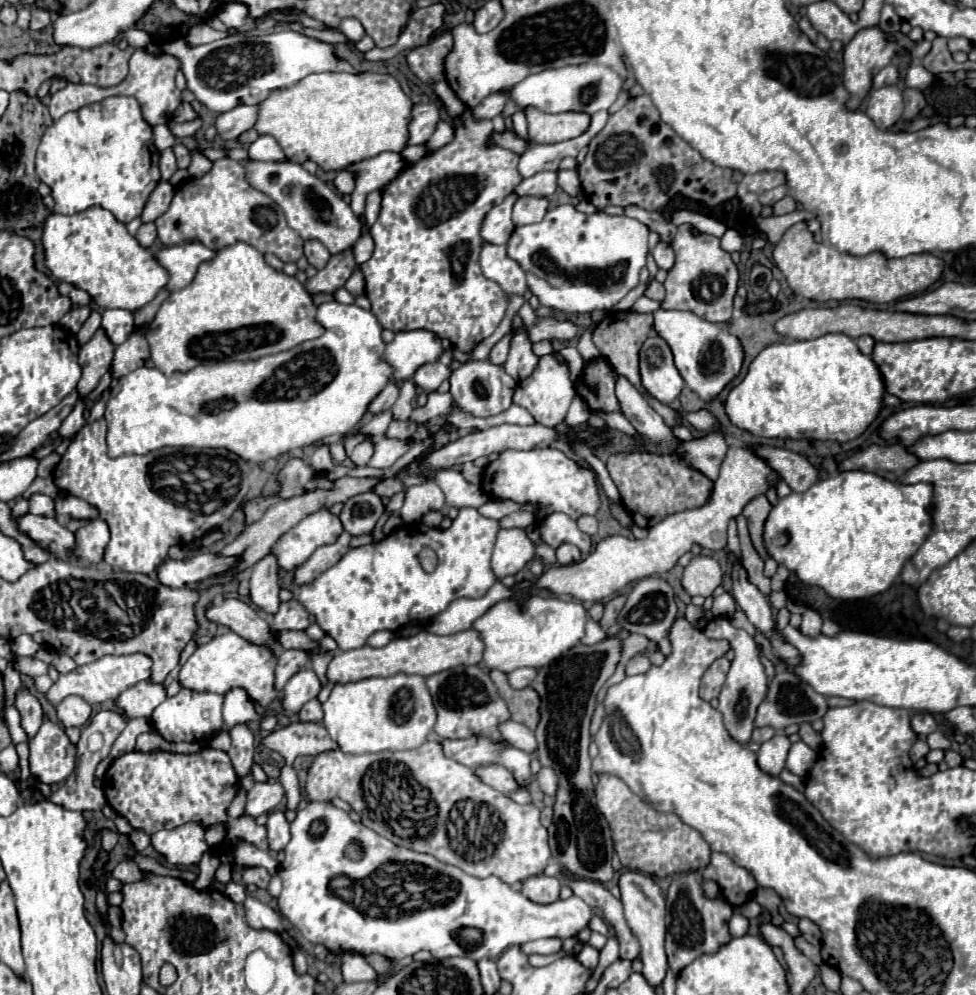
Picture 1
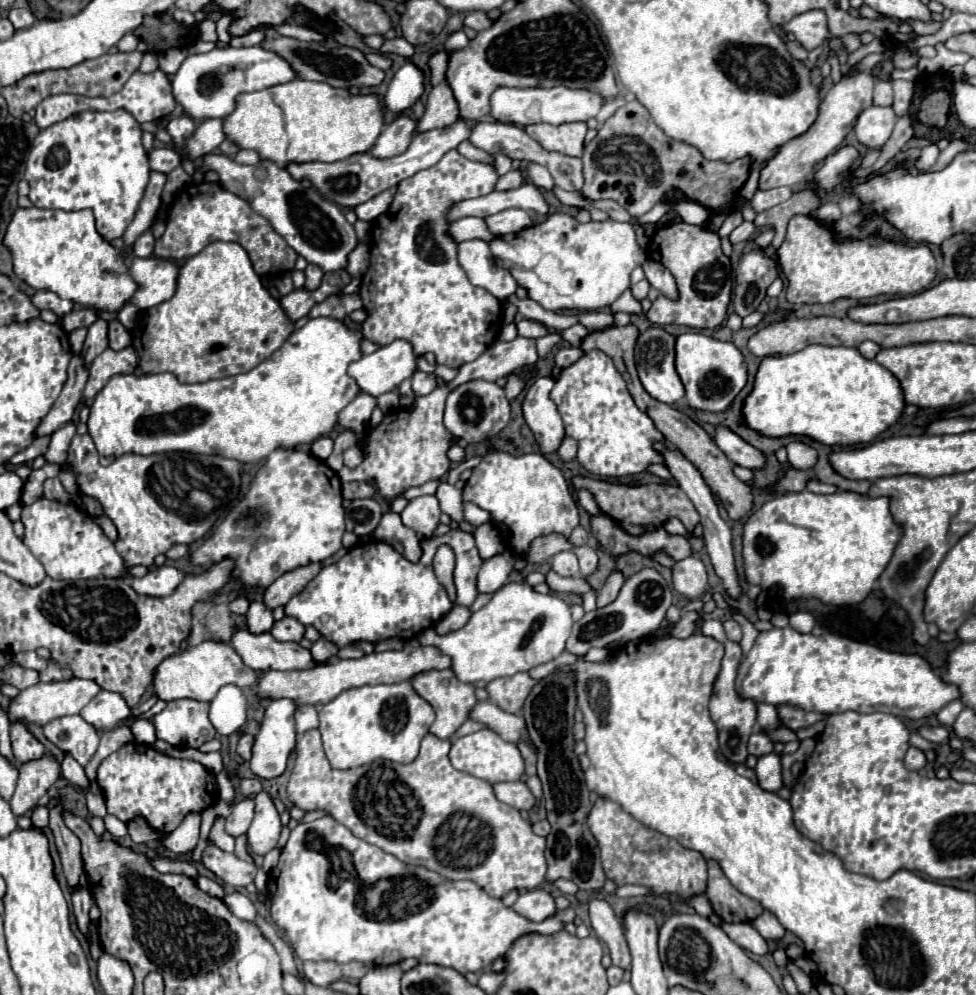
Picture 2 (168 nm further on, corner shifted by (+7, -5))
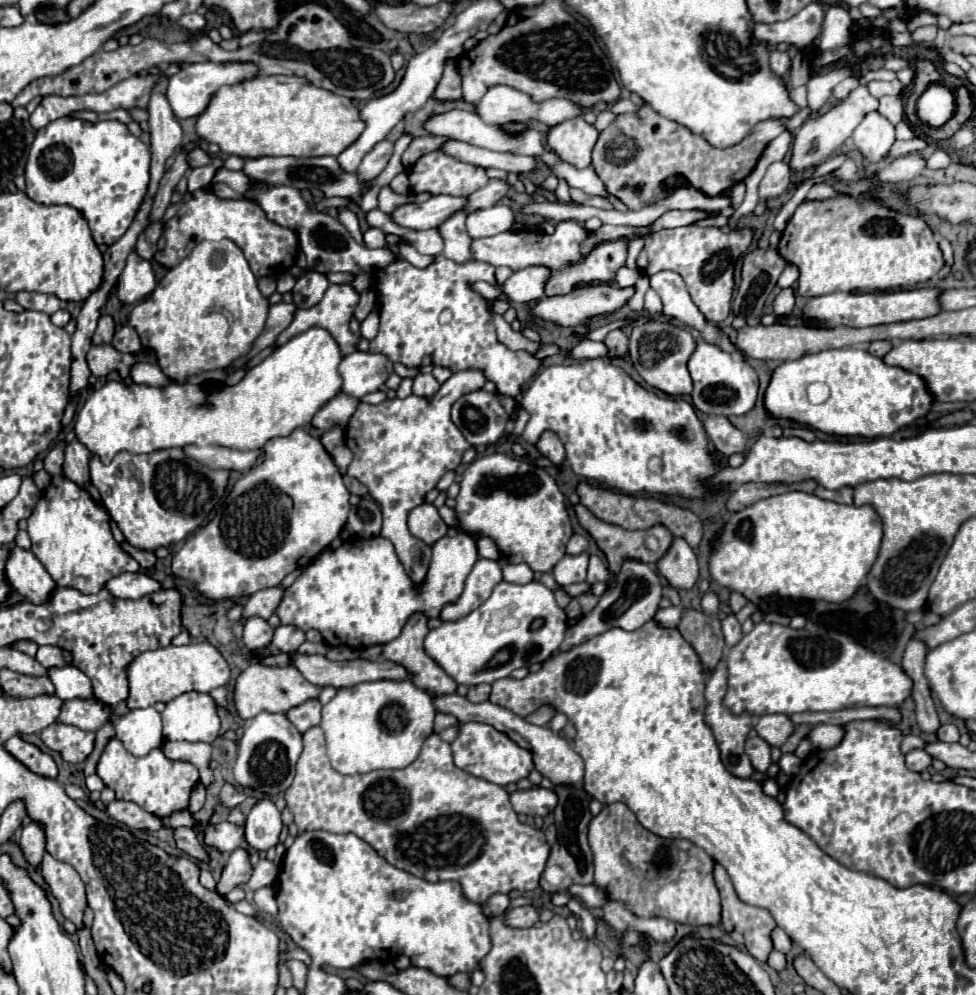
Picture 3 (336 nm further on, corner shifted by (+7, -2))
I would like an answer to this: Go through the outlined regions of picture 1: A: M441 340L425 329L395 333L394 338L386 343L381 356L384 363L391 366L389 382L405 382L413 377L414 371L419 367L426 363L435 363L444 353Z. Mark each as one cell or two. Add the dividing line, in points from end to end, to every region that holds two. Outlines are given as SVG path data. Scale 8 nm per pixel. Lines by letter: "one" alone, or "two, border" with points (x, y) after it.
A: one

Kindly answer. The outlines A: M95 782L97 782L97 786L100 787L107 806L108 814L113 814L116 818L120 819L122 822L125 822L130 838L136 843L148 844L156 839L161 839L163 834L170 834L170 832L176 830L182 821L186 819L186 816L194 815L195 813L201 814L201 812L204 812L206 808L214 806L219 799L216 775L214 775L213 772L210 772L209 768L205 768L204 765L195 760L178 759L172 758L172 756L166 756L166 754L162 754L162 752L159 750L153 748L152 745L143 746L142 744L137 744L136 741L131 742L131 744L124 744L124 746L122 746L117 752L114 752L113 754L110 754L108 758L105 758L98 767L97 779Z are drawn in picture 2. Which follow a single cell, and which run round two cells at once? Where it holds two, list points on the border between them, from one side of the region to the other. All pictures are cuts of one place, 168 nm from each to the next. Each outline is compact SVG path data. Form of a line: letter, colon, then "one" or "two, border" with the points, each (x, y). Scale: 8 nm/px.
A: two, border (126, 824), (140, 817), (161, 836)

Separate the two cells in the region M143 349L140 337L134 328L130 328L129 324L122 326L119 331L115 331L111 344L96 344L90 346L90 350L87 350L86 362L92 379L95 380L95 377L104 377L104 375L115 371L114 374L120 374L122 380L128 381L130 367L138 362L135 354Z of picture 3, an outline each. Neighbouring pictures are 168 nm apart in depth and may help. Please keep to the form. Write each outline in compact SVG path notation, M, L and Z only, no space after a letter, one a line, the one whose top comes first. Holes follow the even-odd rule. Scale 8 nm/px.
M129 324L122 326L119 331L115 331L111 344L120 353L131 353L131 355L144 349L138 333L135 332L134 328L130 328Z
M96 344L87 350L86 362L94 380L115 371L114 374L120 374L122 380L128 381L130 367L138 361L136 355L120 353L112 344Z

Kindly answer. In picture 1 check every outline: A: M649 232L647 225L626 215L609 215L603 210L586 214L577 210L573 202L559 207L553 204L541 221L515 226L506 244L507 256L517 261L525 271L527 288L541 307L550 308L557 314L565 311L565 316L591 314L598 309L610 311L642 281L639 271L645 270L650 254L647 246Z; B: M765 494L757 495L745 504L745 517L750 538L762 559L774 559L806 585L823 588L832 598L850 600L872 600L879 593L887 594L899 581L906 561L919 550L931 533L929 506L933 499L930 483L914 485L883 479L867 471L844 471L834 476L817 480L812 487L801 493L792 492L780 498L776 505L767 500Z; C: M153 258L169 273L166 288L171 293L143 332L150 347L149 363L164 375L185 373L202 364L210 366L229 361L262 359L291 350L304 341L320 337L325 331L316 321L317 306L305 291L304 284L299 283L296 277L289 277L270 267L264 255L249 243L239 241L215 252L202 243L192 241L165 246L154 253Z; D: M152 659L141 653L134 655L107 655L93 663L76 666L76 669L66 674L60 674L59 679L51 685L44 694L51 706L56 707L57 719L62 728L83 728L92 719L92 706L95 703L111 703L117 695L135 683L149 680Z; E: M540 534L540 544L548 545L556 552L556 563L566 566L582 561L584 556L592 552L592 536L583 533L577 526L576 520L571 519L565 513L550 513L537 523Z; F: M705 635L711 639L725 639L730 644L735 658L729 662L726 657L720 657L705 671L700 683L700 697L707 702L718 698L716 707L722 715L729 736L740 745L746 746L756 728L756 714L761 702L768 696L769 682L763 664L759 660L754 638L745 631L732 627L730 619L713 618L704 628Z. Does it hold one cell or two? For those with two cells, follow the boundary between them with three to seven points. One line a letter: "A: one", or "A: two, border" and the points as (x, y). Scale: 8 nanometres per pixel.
A: one
B: two, border (771, 505), (770, 511), (764, 519), (761, 533), (764, 549), (768, 556)
C: two, border (215, 252), (196, 269), (189, 284), (171, 292)
D: two, border (92, 705), (80, 696), (70, 694), (61, 700), (56, 705), (56, 708)
E: two, border (555, 550), (561, 544), (570, 543), (576, 546), (583, 556)
F: two, border (730, 662), (724, 681), (717, 692), (718, 697)

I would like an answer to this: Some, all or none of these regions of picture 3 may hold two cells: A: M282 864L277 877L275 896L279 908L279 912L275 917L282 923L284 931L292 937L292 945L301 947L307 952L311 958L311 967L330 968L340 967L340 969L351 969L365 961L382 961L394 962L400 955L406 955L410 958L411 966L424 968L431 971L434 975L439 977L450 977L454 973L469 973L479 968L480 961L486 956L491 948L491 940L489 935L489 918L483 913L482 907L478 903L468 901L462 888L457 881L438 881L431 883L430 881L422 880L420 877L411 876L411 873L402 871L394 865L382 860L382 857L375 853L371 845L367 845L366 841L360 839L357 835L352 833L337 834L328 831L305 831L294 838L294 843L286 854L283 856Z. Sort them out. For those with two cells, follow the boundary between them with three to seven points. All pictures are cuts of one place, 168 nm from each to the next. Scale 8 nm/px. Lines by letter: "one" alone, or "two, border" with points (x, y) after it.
A: one

